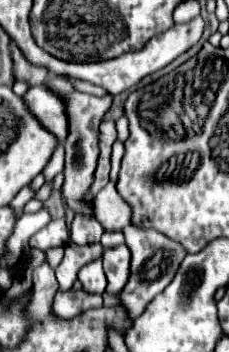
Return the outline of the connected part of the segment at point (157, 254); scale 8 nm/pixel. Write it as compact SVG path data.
M130 225L124 229L124 237L132 253L132 261L130 261L130 279L124 285L124 289L118 293L118 299L120 299L120 305L126 309L126 317L134 321L136 317L142 315L146 305L158 293L162 293L166 285L172 281L172 277L176 275L176 267L180 267L180 259L184 259L186 251L180 247L180 243L168 239L156 229L138 229Z

